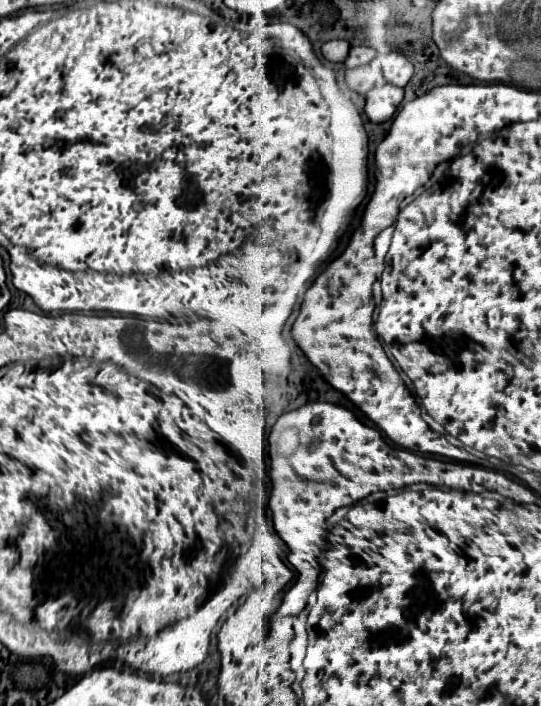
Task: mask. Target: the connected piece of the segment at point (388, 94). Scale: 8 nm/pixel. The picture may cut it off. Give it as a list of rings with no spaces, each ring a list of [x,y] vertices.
[[[380,83],[368,91],[364,111],[372,123],[384,123],[396,113],[402,99],[404,99],[404,89],[394,87],[390,83]]]

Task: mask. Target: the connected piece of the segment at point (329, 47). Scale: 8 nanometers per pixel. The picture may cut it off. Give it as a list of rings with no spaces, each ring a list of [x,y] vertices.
[[[334,39],[334,41],[328,41],[328,43],[322,45],[322,55],[328,61],[334,61],[334,63],[344,61],[348,57],[348,51],[350,51],[350,43],[340,41],[340,39]]]

